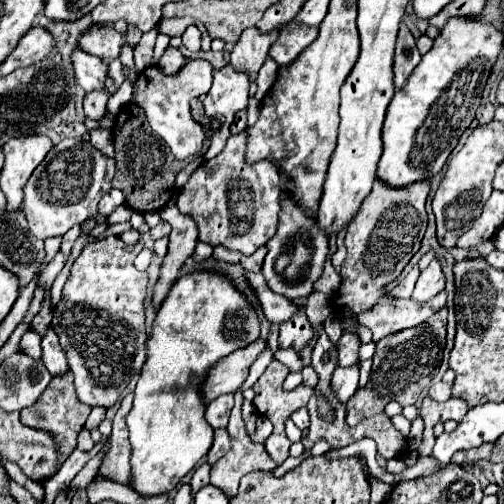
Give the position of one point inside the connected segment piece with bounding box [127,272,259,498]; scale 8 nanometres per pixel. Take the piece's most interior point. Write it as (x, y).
(204, 318)

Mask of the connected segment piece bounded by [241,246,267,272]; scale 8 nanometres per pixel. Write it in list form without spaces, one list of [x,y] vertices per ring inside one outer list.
[[[263,246],[263,248],[257,250],[255,254],[251,254],[251,256],[243,256],[243,258],[241,258],[241,266],[243,266],[247,272],[259,272],[261,266],[263,266],[263,258],[265,258],[265,254],[267,254],[267,248]]]

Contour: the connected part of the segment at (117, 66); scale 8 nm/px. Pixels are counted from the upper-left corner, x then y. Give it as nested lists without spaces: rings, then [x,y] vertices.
[[[115,59],[109,65],[109,76],[114,80],[116,85],[116,91],[120,88],[122,83],[125,80],[125,76],[123,74],[123,64],[120,63],[119,59]]]

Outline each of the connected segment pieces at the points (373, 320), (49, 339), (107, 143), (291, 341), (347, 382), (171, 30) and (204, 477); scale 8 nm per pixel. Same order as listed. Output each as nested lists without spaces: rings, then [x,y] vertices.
[[[441,292],[431,302],[417,304],[413,300],[383,296],[371,310],[357,314],[357,322],[367,326],[373,332],[373,342],[377,342],[389,334],[423,324],[431,314],[445,306],[445,298],[447,294]]]
[[[49,326],[45,336],[41,338],[41,350],[43,350],[43,364],[45,368],[55,376],[55,374],[65,374],[69,370],[69,364],[67,364],[67,358],[65,358],[65,352],[59,344],[59,338],[57,334],[53,332],[53,328]]]
[[[94,129],[90,131],[89,142],[102,154],[115,158],[112,133],[107,129]]]
[[[299,310],[293,314],[287,322],[281,324],[281,336],[279,336],[279,348],[289,348],[293,346],[297,352],[307,346],[307,342],[313,338],[315,330],[309,324],[305,310]]]
[[[351,366],[351,368],[337,368],[331,376],[331,388],[337,396],[339,402],[347,402],[355,390],[357,390],[357,382],[359,382],[359,368]]]
[[[163,18],[158,31],[170,37],[181,36],[181,18]]]
[[[203,464],[195,470],[195,474],[191,478],[191,484],[189,484],[191,486],[191,498],[195,496],[195,492],[199,492],[199,488],[203,488],[207,484],[209,484],[209,464]]]

